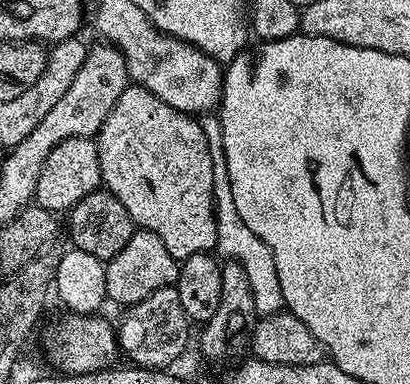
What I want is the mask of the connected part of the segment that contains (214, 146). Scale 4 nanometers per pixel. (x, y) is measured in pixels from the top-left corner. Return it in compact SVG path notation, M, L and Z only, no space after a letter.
M206 115L201 118L200 124L208 139L208 151L212 155L214 215L218 218L217 252L226 261L235 261L240 263L240 267L244 267L244 275L248 275L248 284L252 287L252 300L256 303L256 311L259 315L283 312L280 275L276 275L276 259L272 259L272 251L268 247L268 243L264 243L264 239L260 239L260 235L255 235L244 224L244 219L240 219L240 215L236 215L236 203L232 203L228 183L228 163L222 146L222 122L218 120L217 116Z

